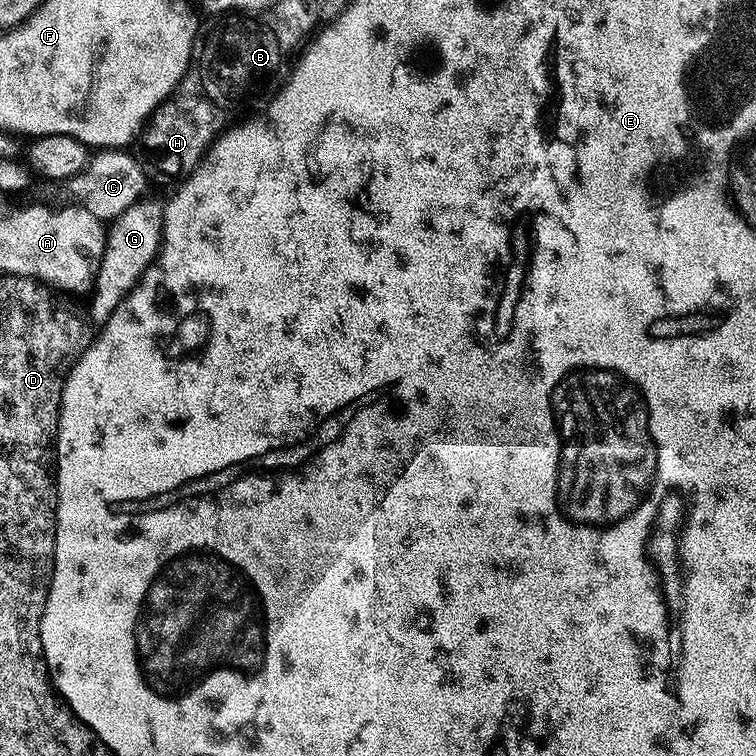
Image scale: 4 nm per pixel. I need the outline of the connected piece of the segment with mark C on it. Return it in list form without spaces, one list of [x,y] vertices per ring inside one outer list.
[[[100,150],[89,159],[87,167],[67,181],[66,188],[72,191],[71,199],[81,208],[90,210],[94,218],[111,222],[126,210],[145,199],[148,176],[144,168],[128,150]]]

